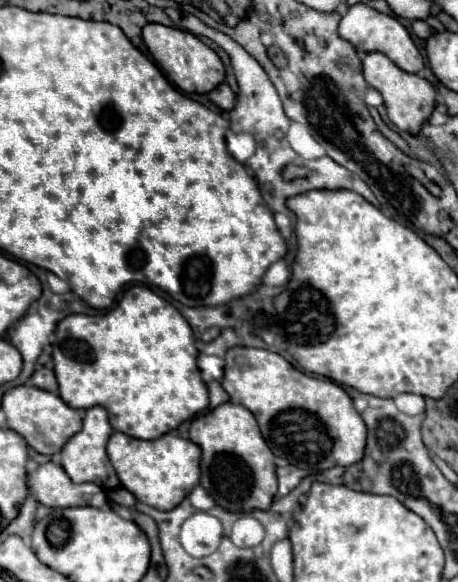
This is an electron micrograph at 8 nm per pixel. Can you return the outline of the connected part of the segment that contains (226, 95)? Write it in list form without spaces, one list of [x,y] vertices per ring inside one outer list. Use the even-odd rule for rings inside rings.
[[[221,83],[219,87],[215,87],[209,93],[209,99],[223,111],[231,111],[235,107],[235,93],[231,91],[231,87],[227,83]]]

